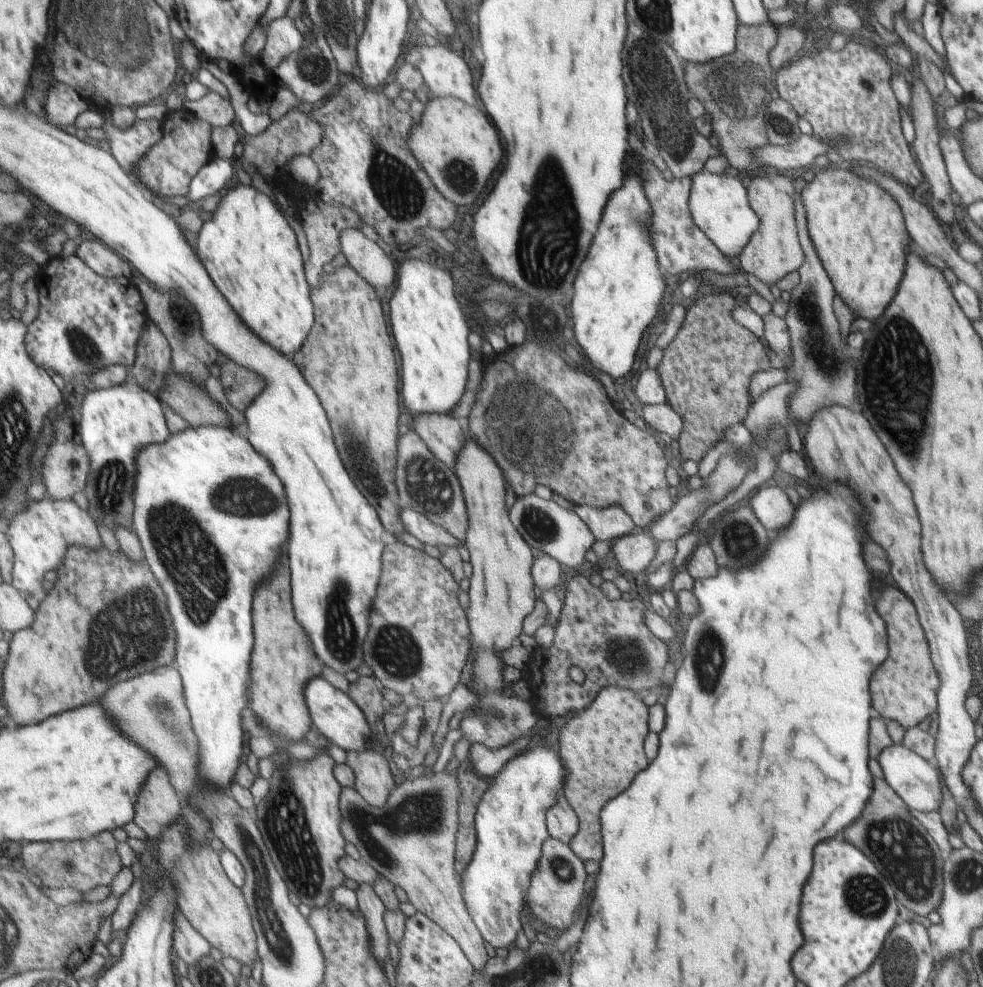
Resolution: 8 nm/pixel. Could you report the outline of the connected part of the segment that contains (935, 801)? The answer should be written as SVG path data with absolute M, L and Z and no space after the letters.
M892 743L889 747L881 750L876 760L883 771L884 782L909 809L920 812L939 809L942 795L941 784L939 784L938 770L933 762L925 761L900 743Z

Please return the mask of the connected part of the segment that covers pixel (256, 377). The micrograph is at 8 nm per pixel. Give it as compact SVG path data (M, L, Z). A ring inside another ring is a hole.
M226 360L220 367L221 377L227 399L239 411L246 413L249 404L267 388L267 382L255 370L249 370L233 360Z

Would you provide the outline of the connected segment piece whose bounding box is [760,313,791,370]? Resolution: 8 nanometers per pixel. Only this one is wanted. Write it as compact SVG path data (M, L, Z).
M772 313L762 315L763 339L769 344L769 349L784 362L784 369L791 367L791 347L789 346L789 333L785 320Z

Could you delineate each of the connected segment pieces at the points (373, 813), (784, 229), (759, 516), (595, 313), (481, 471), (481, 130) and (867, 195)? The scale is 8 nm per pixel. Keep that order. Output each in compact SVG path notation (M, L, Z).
M444 771L437 772L433 776L419 773L414 776L414 780L399 783L390 791L386 804L380 808L370 807L354 788L345 787L340 798L340 808L344 817L342 831L349 844L357 849L361 861L373 868L377 875L382 875L394 888L400 887L415 911L429 918L453 938L471 967L475 968L475 971L480 971L489 957L483 946L483 940L463 903L460 880L454 872L459 794L456 772L446 774Z
M778 172L774 176L752 177L748 185L749 202L751 208L760 218L760 227L751 236L747 246L742 249L739 256L739 266L755 276L763 284L770 287L783 279L787 274L797 270L804 262L801 256L800 242L797 242L795 209L793 209L793 184L791 174Z
M771 482L755 489L753 496L749 498L748 508L754 518L769 532L783 528L791 520L791 512L793 512L783 490Z
M627 176L625 184L621 186L625 188L617 188L617 196L613 196L613 204L609 204L609 212L605 212L605 224L601 224L601 232L597 232L597 240L593 240L593 248L589 248L589 260L581 264L581 276L577 276L577 284L573 284L573 296L569 304L573 322L571 330L579 348L583 350L582 357L599 373L607 374L613 382L631 370L637 346L641 342L641 332L657 314L657 304L663 295L663 278L659 262L655 262L655 249L651 248L653 245L650 244L648 232L648 201L641 192L637 178Z
M464 431L464 446L458 455L455 464L455 476L458 479L464 506L467 516L467 528L464 540L464 546L469 551L469 562L473 569L471 577L467 580L469 589L468 604L465 610L465 616L469 618L469 660L471 661L471 680L467 683L470 692L475 695L475 703L466 710L465 715L459 720L459 730L461 737L471 745L481 744L488 750L496 750L500 747L508 746L520 736L529 733L531 726L535 724L535 714L529 708L527 702L515 700L509 696L503 696L503 678L501 678L501 652L505 652L513 640L521 632L521 622L527 614L533 610L534 585L531 584L531 550L524 538L517 533L515 526L507 518L505 506L503 506L503 476L495 462L485 454L467 436Z
M451 95L429 96L421 121L409 134L407 145L436 190L457 206L471 206L479 198L503 156L497 132L485 114Z
M840 163L817 169L813 181L801 192L801 201L809 239L827 277L833 283L835 293L856 316L863 316L867 320L879 318L893 298L901 274L904 275L905 250L911 244L911 236L905 232L904 216L897 200L875 181L863 179L854 169Z

